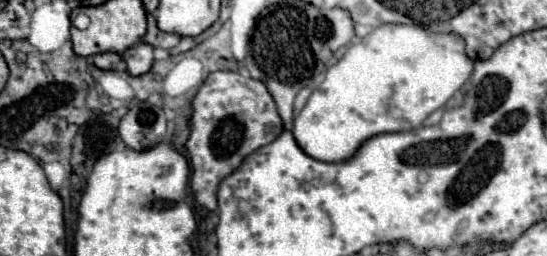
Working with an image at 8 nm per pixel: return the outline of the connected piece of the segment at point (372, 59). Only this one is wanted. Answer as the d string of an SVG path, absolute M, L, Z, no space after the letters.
M401 24L379 26L327 70L325 80L295 118L293 136L311 158L345 162L377 134L419 128L431 112L447 104L471 72L473 60L465 54L465 42L457 34L433 34Z

